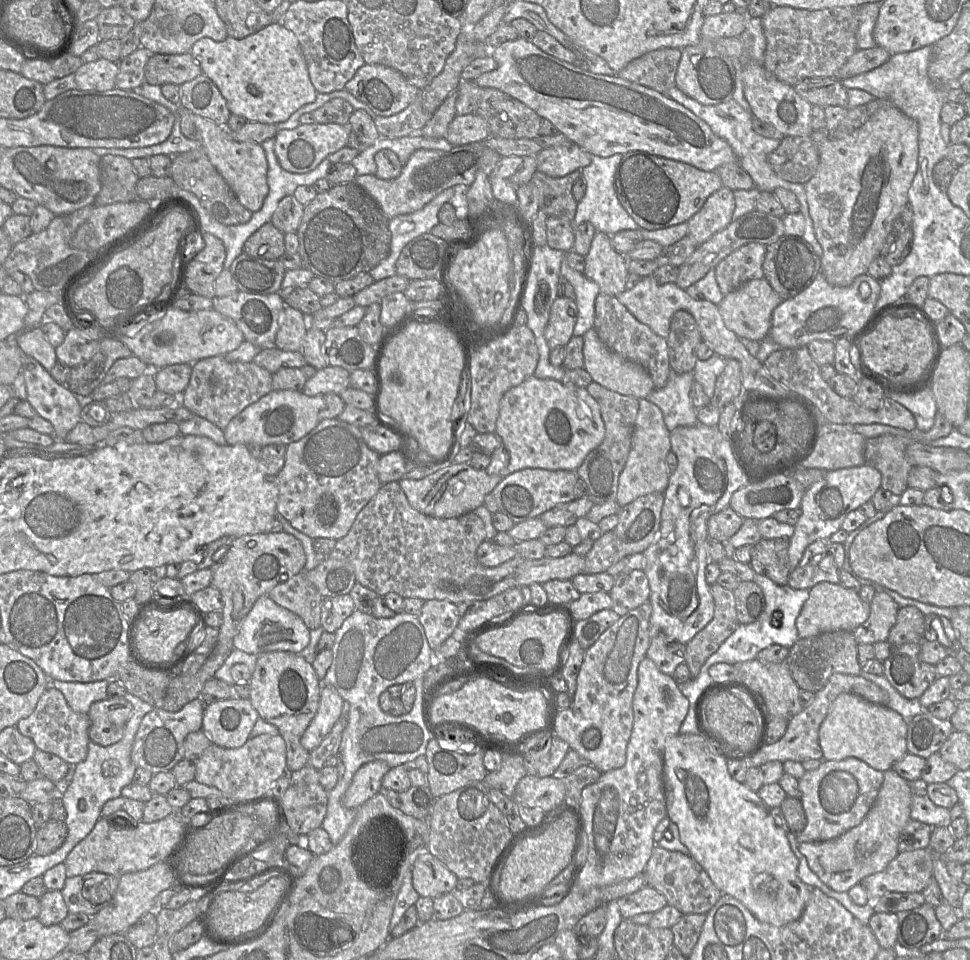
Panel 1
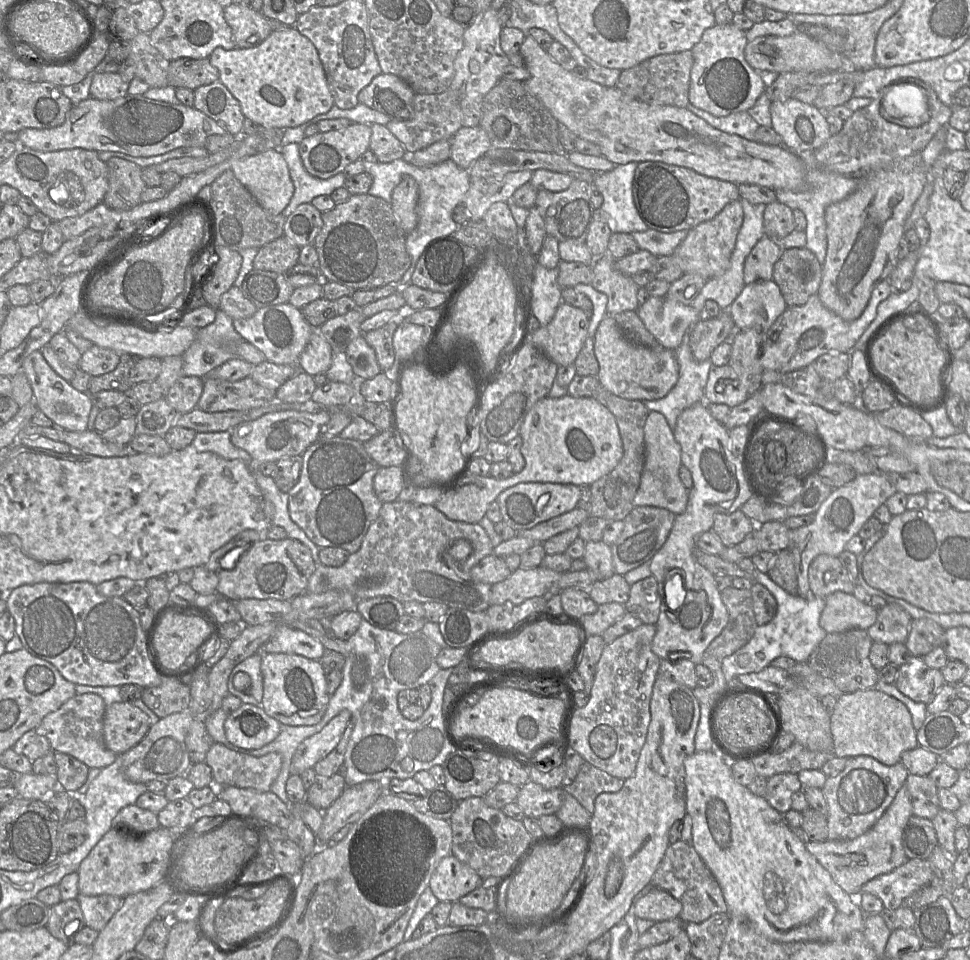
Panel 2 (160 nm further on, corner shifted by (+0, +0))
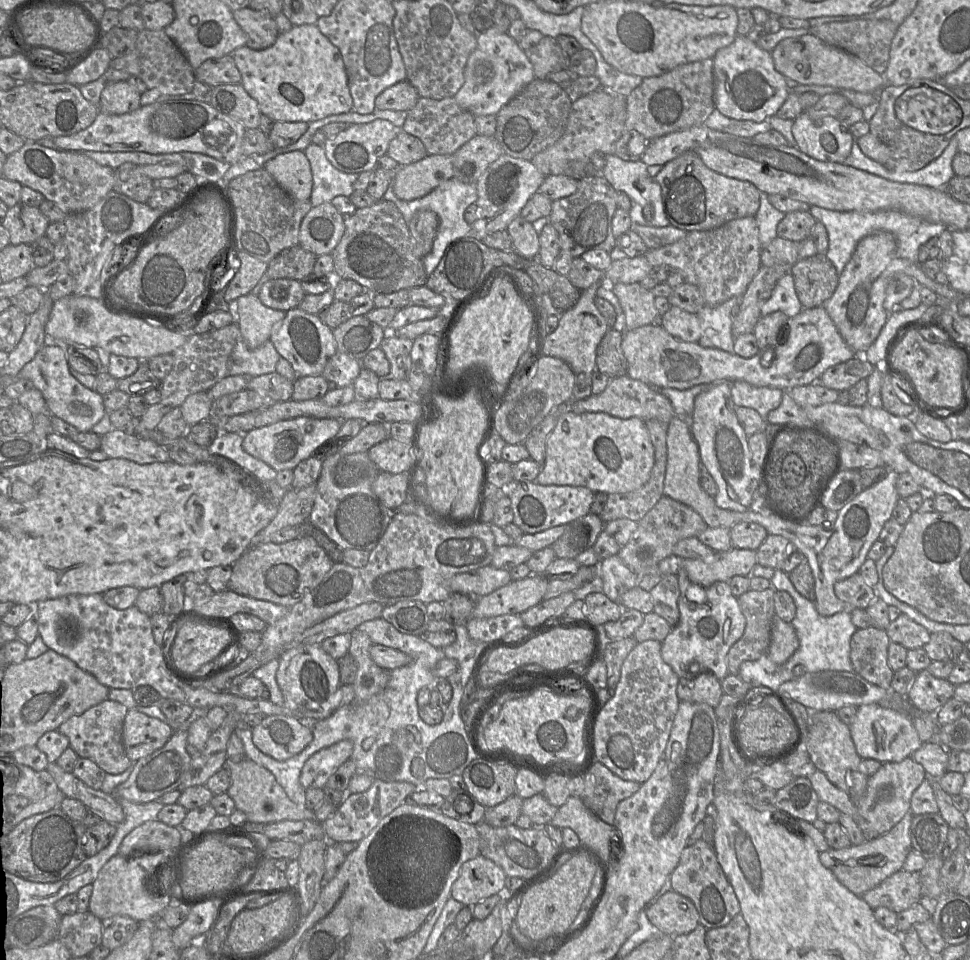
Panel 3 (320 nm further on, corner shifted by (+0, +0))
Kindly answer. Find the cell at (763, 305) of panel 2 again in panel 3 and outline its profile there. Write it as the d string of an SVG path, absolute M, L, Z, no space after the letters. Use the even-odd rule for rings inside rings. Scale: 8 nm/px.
M789 273L782 276L775 284L771 296L761 307L761 315L781 311L789 318L803 309L794 286L793 276Z

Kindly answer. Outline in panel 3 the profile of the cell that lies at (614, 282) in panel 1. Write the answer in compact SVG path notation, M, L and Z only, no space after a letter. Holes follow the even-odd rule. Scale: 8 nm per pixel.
M615 283L612 292L616 295L625 315L626 329L631 330L644 325L659 324L655 296L639 283Z

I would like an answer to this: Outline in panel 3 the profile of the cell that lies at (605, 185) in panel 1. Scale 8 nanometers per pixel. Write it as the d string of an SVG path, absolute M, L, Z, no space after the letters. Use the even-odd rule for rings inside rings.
M606 155L606 164L601 171L601 175L613 186L617 193L623 192L630 198L629 215L632 223L652 227L670 226L664 213L660 185L654 179L661 167L648 166L640 160L625 161L615 155Z

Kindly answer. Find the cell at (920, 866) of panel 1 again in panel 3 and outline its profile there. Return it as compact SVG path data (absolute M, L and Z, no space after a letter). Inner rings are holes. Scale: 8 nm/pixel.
M901 869L861 897L872 909L886 907L896 913L907 910L921 901L920 873Z

